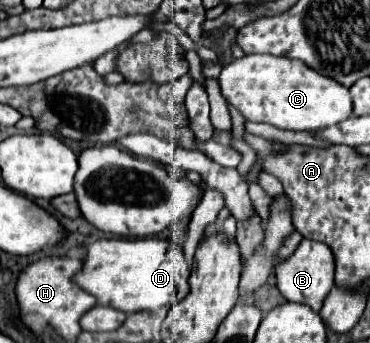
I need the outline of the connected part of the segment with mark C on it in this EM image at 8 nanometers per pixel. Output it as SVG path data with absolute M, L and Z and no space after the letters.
M269 53L243 55L221 69L219 85L223 97L247 121L261 121L279 129L315 131L351 117L349 89L317 71L311 71L311 67L299 59L277 57Z

